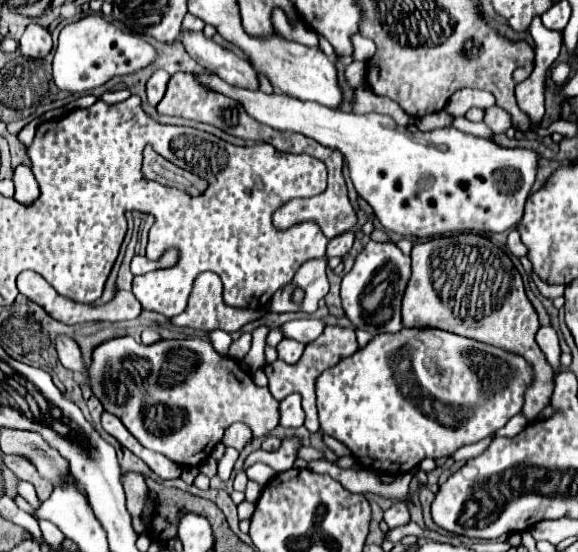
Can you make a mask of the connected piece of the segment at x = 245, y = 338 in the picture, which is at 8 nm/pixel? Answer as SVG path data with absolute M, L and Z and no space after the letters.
M242 333L240 339L232 341L228 355L230 355L232 359L236 359L236 361L242 361L242 357L250 351L250 341L252 341L252 335L250 335L250 333Z

